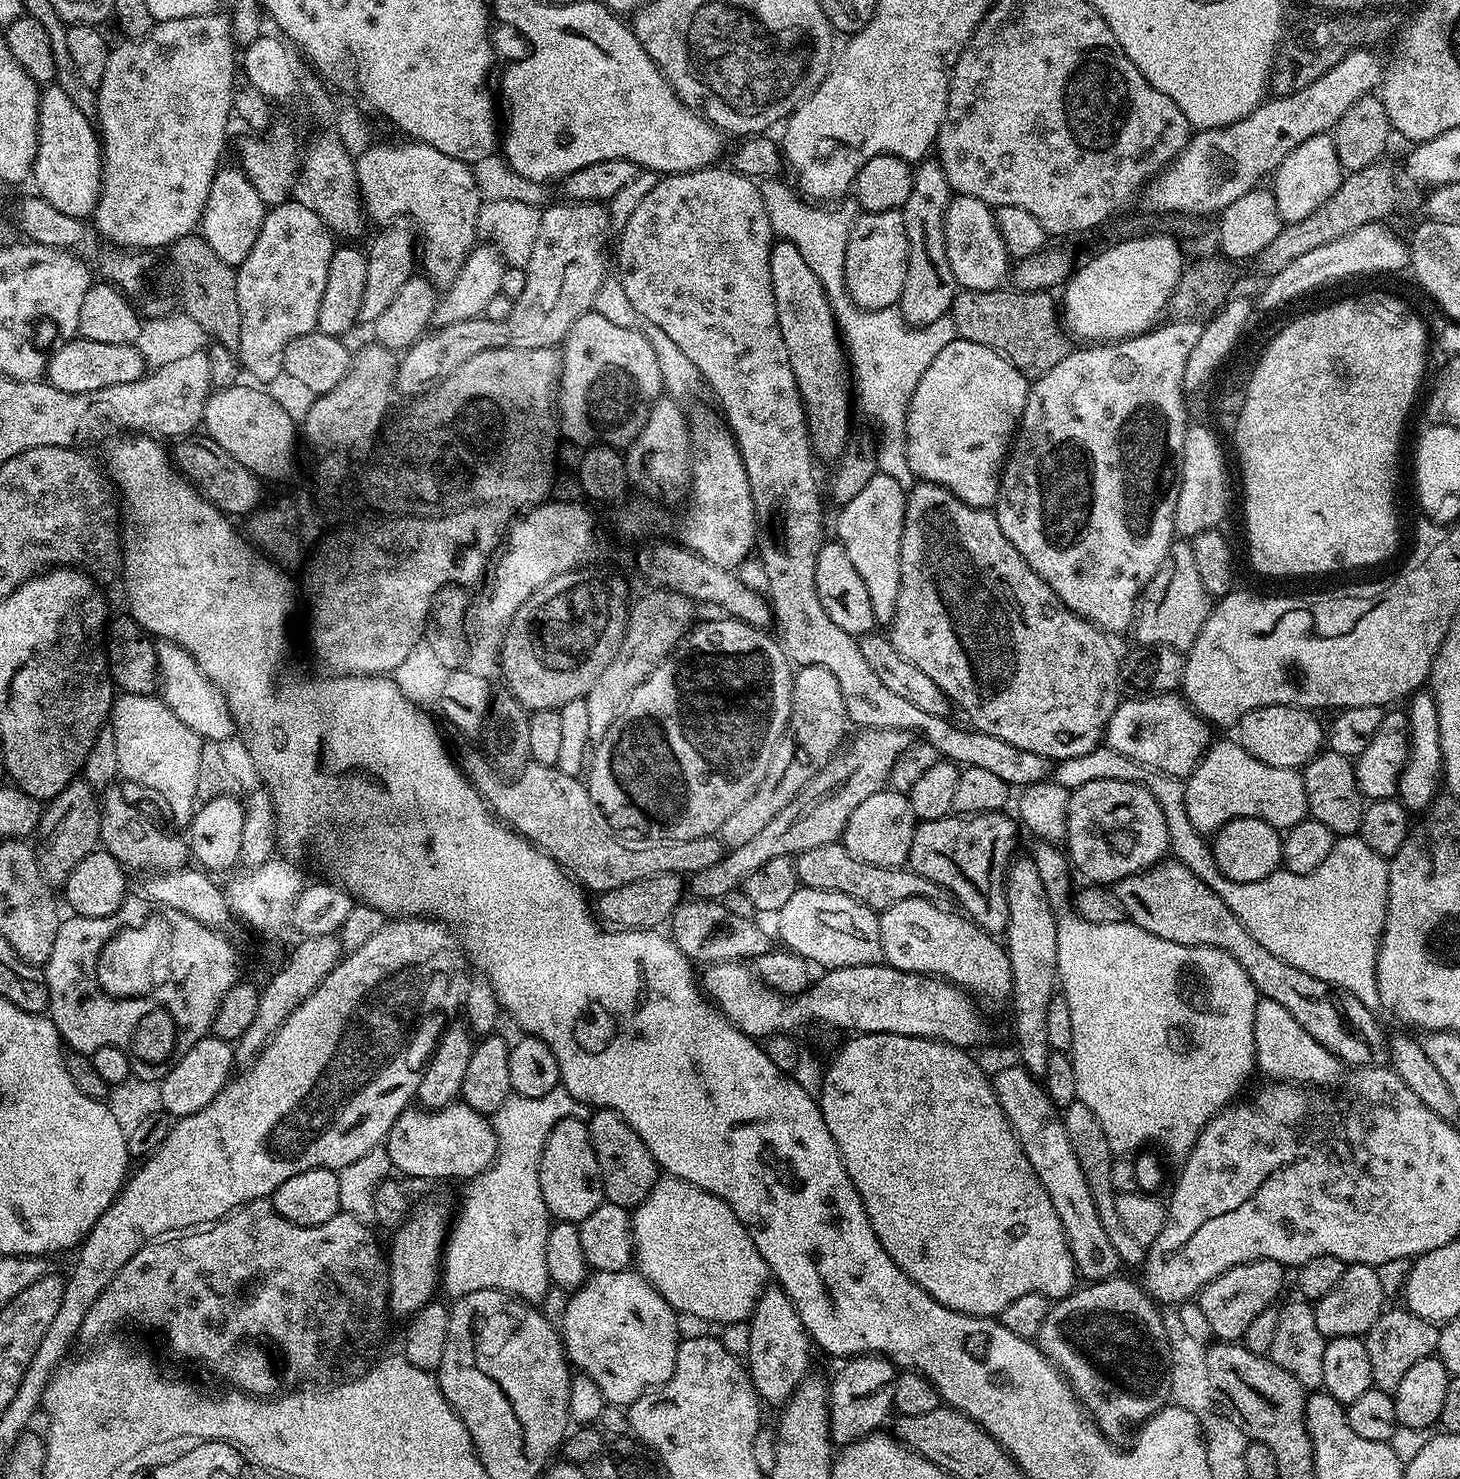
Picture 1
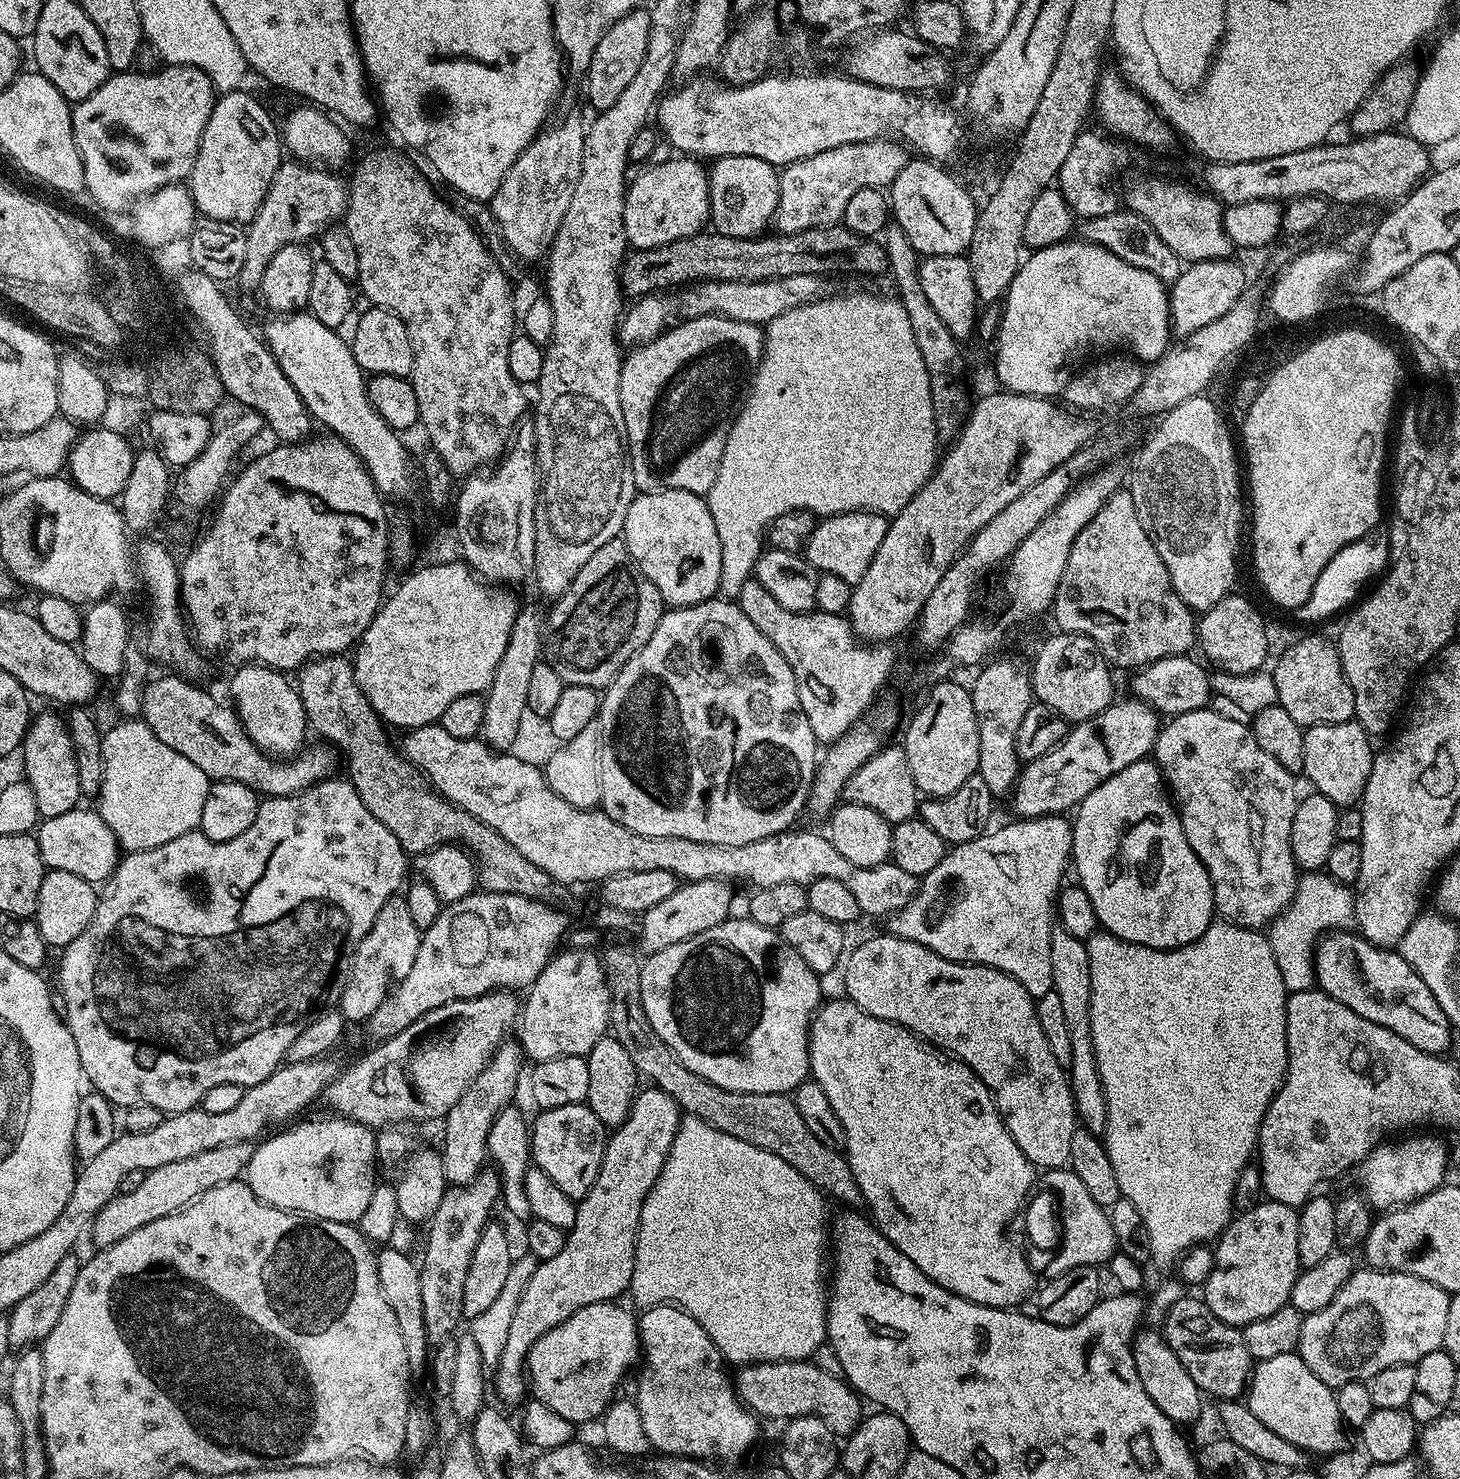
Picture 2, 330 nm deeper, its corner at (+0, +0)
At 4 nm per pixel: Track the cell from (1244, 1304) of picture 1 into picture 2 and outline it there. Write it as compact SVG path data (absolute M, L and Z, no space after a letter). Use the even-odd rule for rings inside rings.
M1267 1198L1261 1201L1261 1204L1253 1203L1245 1207L1241 1211L1245 1211L1241 1216L1239 1213L1228 1221L1228 1225L1215 1241L1212 1269L1202 1285L1204 1304L1210 1306L1214 1315L1229 1324L1231 1328L1243 1329L1245 1324L1258 1322L1258 1318L1267 1318L1269 1314L1274 1314L1274 1310L1289 1303L1292 1299L1294 1282L1302 1271L1298 1258L1299 1211L1282 1202L1274 1202Z

